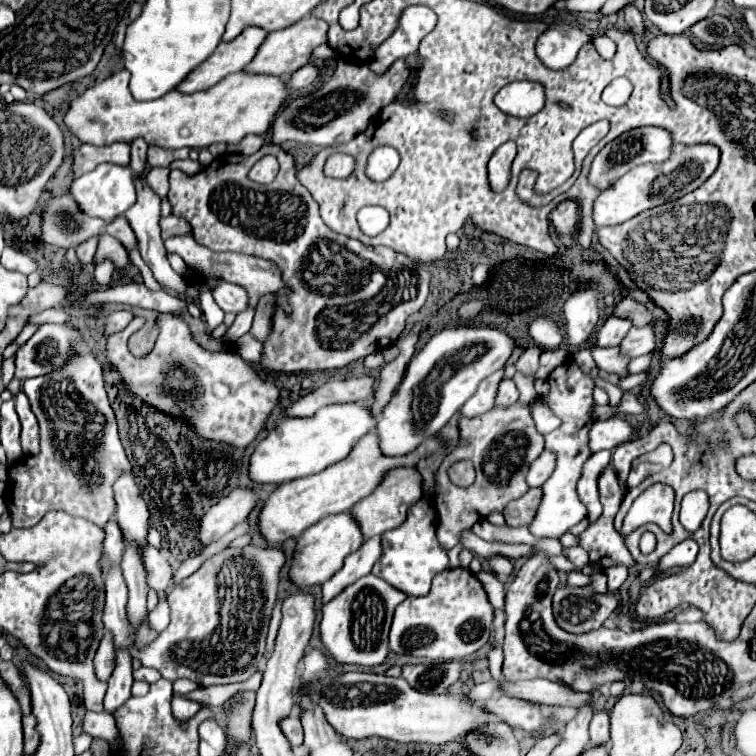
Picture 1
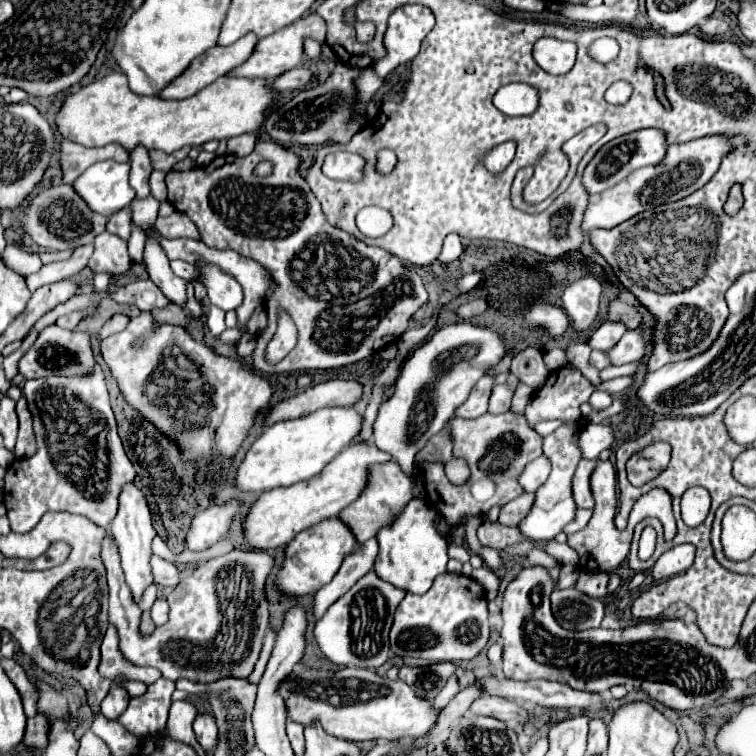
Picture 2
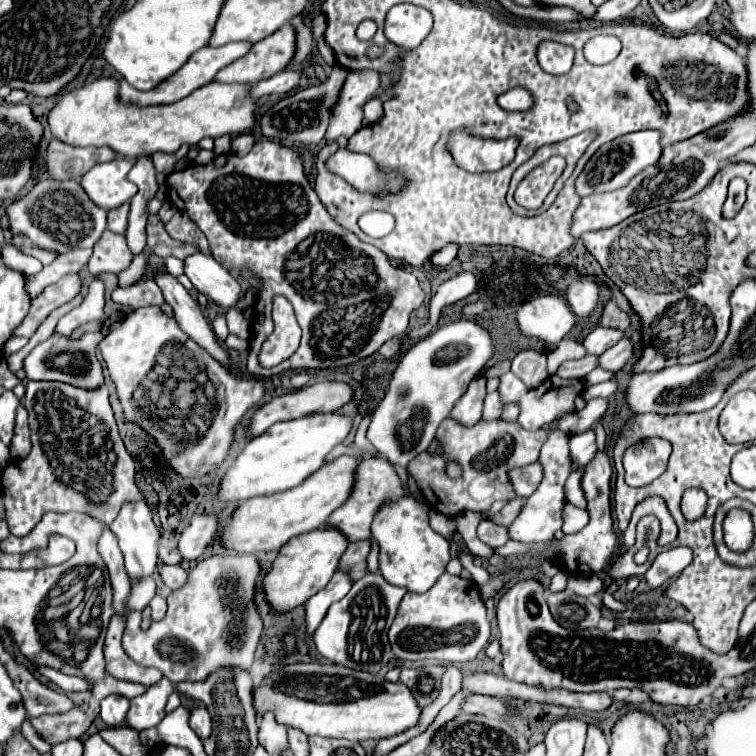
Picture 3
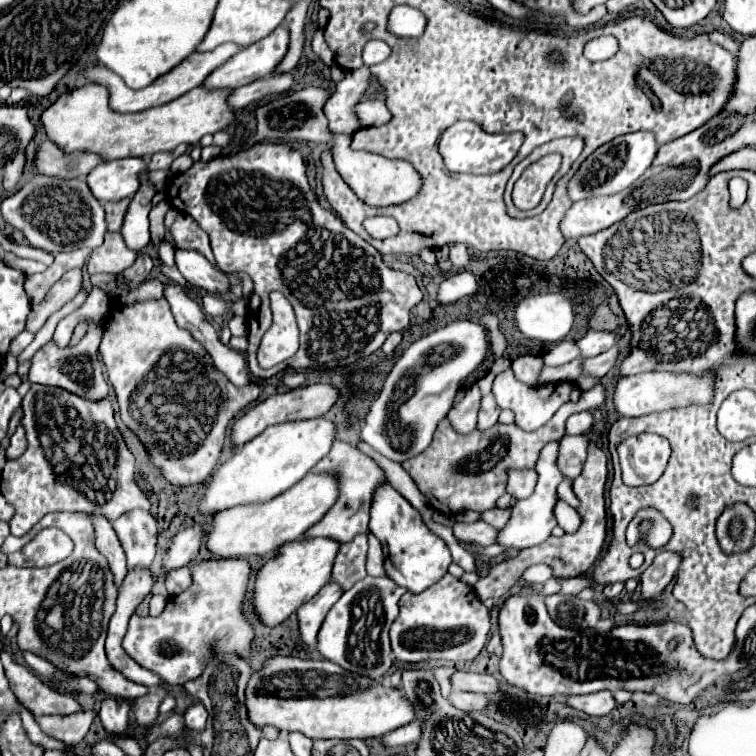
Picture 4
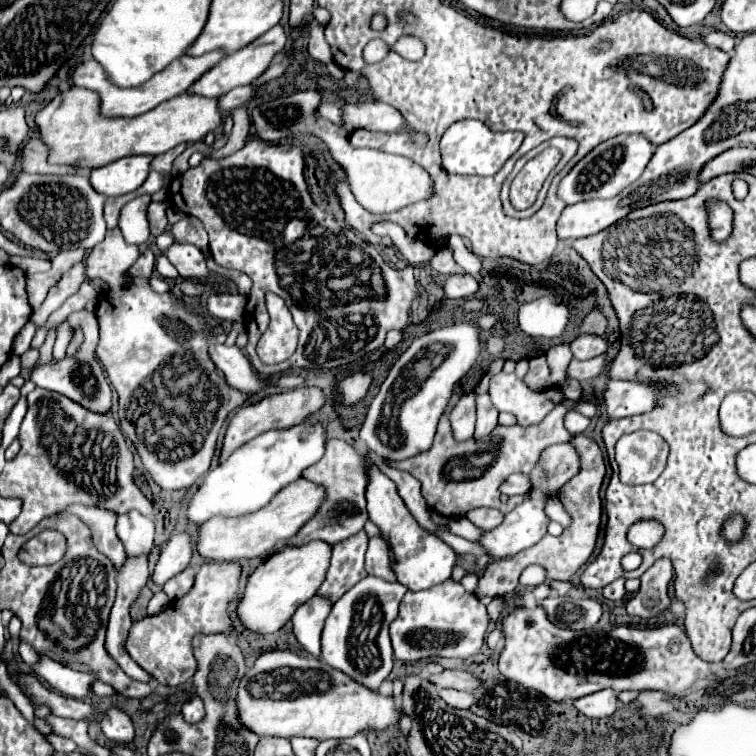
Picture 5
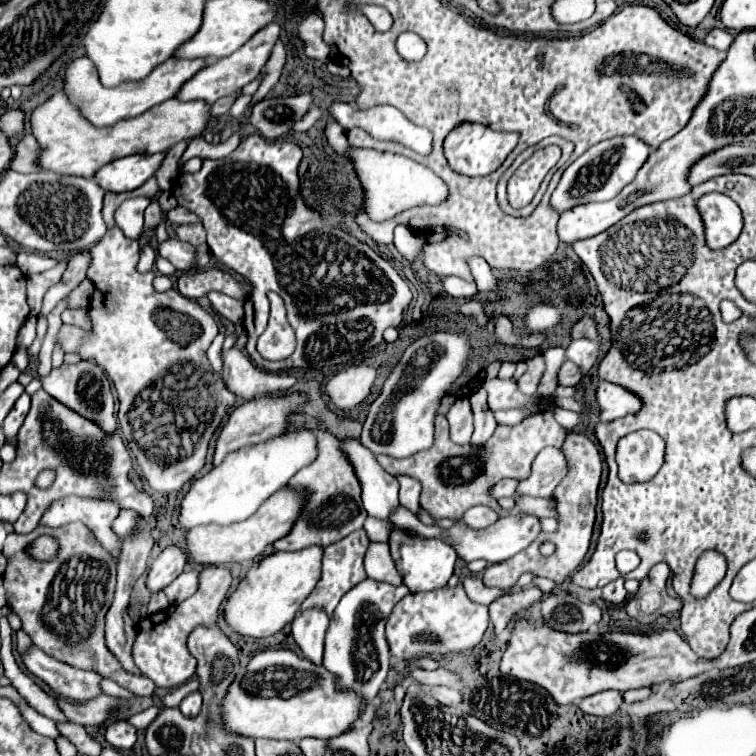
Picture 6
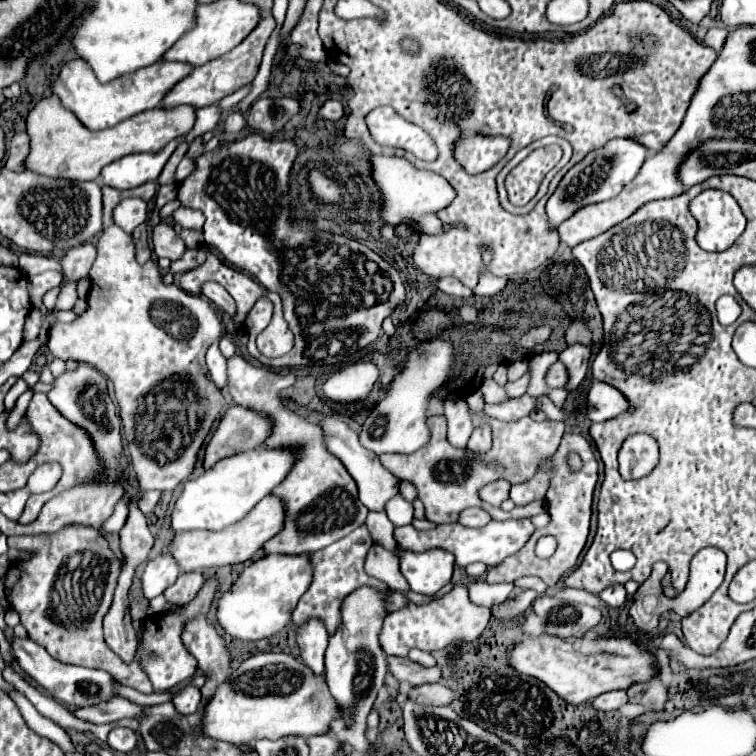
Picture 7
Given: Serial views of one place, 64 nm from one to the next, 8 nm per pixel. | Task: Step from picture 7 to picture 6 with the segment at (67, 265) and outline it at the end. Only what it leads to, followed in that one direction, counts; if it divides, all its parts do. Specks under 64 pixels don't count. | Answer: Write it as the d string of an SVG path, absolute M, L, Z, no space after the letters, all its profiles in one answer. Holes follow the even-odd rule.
M78 252L76 256L72 256L72 260L68 262L68 268L66 268L62 280L60 280L58 284L54 284L54 286L46 292L40 316L48 316L48 314L58 306L58 302L64 300L64 298L86 278L88 262L90 262L88 252Z

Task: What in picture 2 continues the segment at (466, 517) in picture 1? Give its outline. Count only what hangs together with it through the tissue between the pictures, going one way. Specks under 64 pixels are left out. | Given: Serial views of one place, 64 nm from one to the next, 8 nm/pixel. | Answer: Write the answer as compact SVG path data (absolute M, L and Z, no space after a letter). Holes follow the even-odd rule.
M510 410L504 414L486 412L474 420L452 418L448 426L454 438L454 456L468 462L472 476L464 486L454 486L444 476L444 466L440 462L426 464L424 476L426 490L434 496L434 508L444 516L448 528L456 528L472 516L486 516L492 506L504 506L524 492L524 488L518 484L518 478L524 466L542 454L542 436L530 428L524 414Z

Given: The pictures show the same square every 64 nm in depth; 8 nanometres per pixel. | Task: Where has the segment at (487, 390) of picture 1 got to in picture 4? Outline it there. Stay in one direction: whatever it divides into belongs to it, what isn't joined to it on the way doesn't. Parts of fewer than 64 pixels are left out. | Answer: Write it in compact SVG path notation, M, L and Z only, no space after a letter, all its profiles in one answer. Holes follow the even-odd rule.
M472 384L466 390L466 396L452 406L448 412L448 420L456 428L456 432L472 432L476 428L476 418L480 412L480 388L478 384Z

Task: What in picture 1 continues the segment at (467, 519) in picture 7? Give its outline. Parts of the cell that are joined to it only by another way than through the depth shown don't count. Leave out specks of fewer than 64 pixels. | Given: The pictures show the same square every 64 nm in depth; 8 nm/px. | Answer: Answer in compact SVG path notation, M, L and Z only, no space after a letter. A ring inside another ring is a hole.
M530 488L522 498L514 500L504 508L504 518L508 526L528 526L532 522L532 516L536 516L536 508L540 506L542 488Z

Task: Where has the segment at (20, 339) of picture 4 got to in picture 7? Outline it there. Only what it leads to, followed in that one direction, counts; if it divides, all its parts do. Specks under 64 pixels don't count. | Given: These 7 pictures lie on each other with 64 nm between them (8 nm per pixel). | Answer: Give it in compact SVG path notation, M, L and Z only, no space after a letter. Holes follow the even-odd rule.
M32 310L24 326L24 340L34 340L38 336L38 330L40 330L40 310Z

